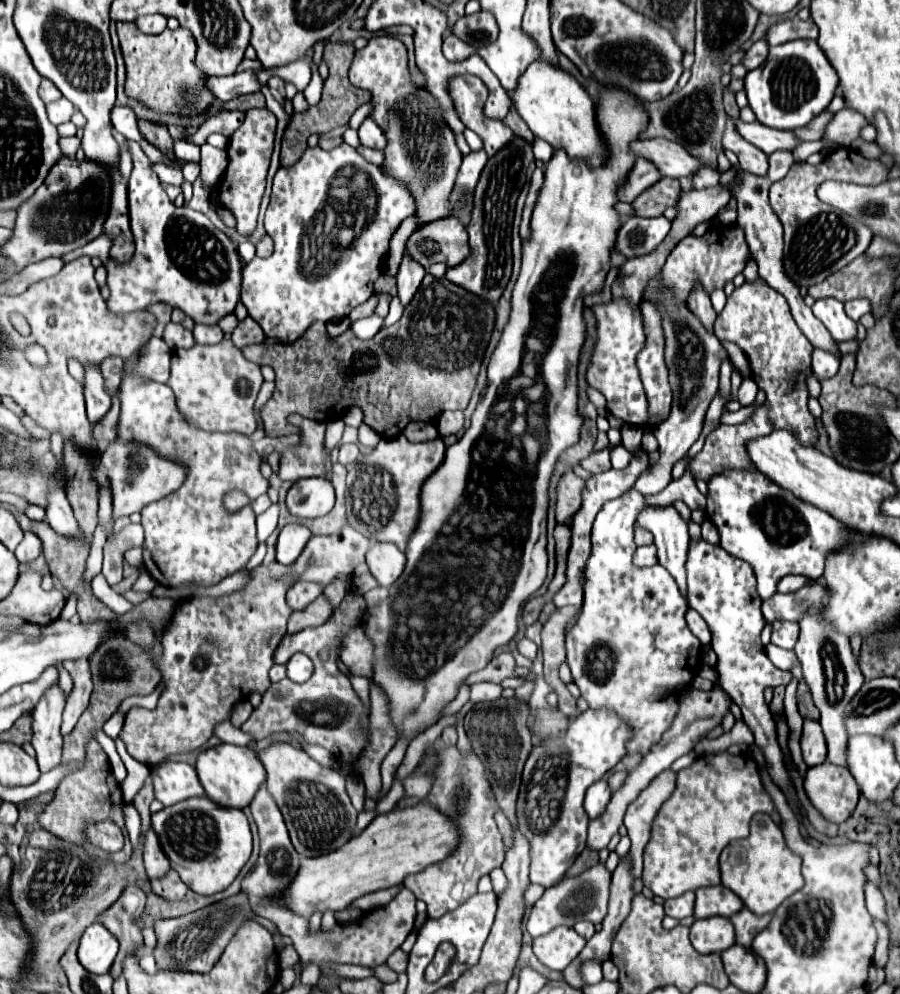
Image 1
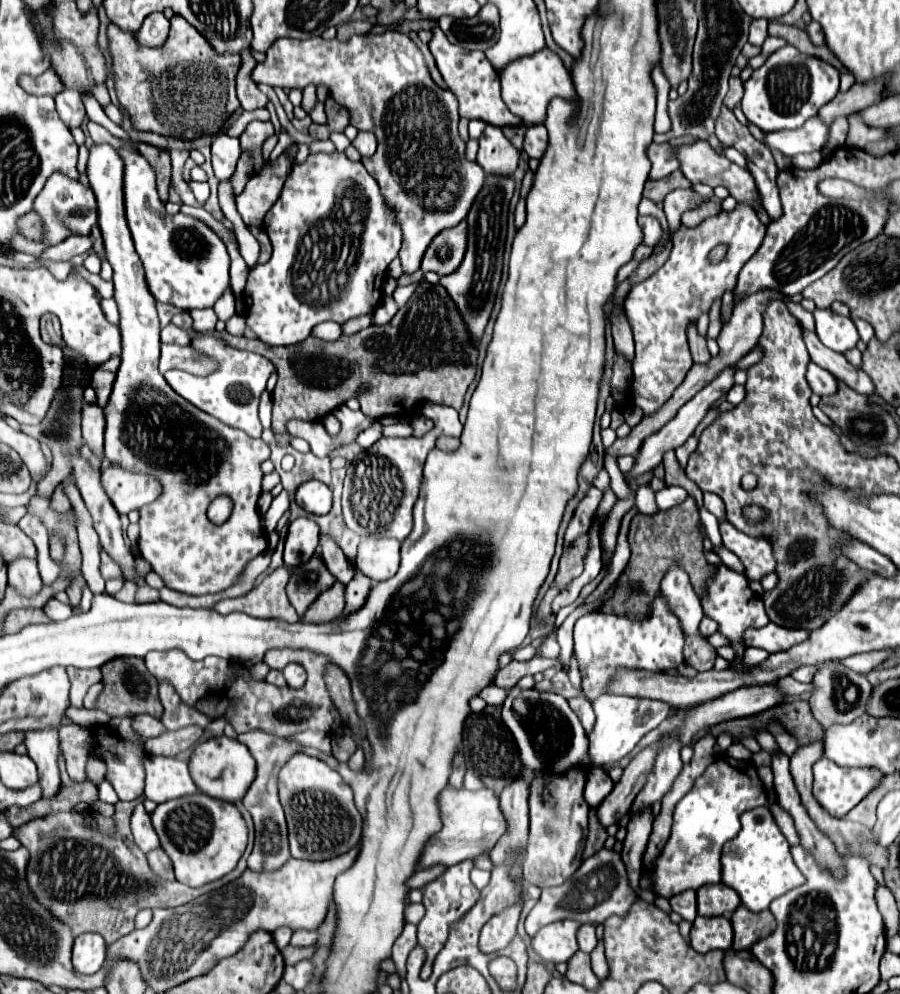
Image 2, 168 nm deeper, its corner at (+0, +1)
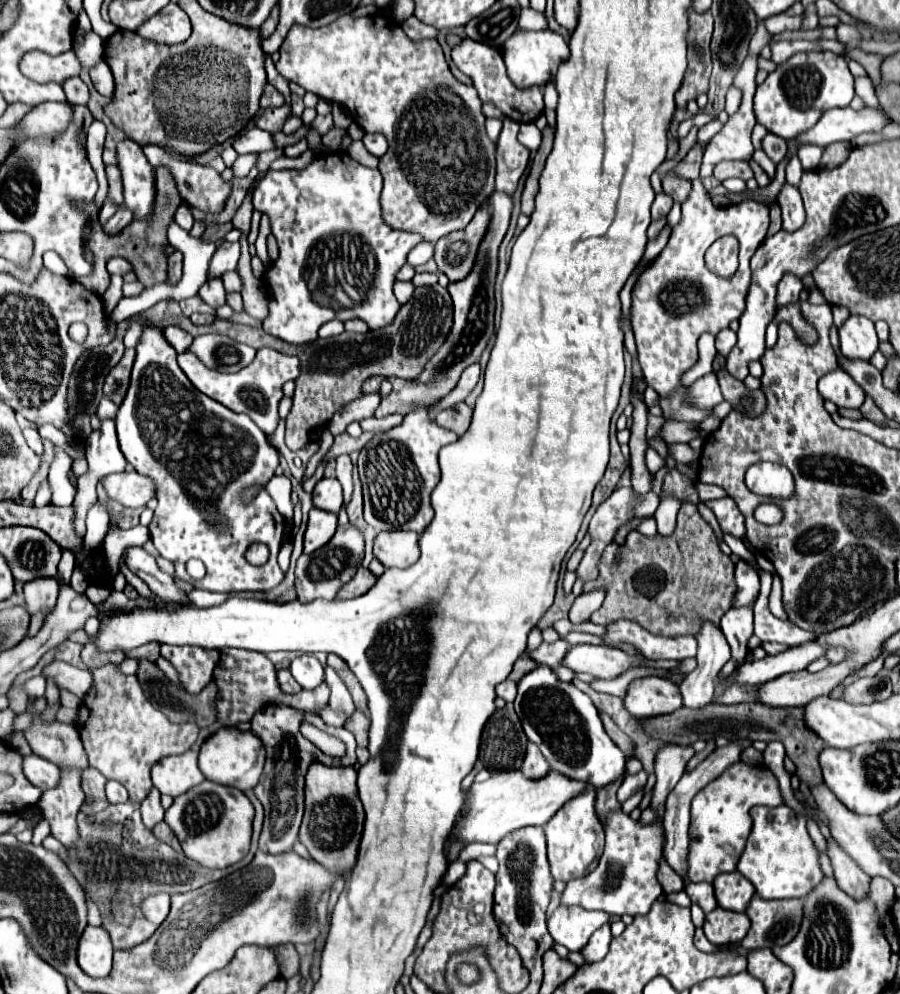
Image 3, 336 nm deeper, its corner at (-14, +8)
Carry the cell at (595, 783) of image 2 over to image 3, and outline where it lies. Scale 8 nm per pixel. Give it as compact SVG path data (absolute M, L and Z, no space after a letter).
M538 665L526 673L518 681L518 697L514 707L528 739L538 743L552 769L562 771L572 779L590 783L592 787L604 787L624 773L624 753L614 747L614 741L606 735L592 699L572 683L560 681L554 675L554 669Z

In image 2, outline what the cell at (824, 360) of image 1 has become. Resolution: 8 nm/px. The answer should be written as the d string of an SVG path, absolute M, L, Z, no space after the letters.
M810 362L810 364L808 364L806 380L808 380L808 384L810 384L812 392L816 392L818 396L834 394L834 392L836 392L836 378L834 378L828 370L820 368L820 366L818 366L818 364L814 364L814 362Z

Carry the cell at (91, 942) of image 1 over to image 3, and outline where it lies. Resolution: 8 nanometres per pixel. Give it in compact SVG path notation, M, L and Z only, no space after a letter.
M86 927L78 941L78 965L90 977L106 977L112 969L112 943L102 927Z

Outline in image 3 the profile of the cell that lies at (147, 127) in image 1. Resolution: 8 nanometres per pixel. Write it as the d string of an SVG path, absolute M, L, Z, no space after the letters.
M158 167L156 171L156 199L154 199L154 207L152 207L152 215L150 219L134 219L126 229L122 229L118 235L106 235L100 227L100 223L88 223L84 229L84 239L86 245L92 249L94 253L94 271L86 277L78 277L78 283L82 283L88 291L94 291L96 295L104 295L104 291L108 289L108 271L104 271L104 265L110 257L124 257L134 265L134 271L138 275L138 281L144 287L152 287L156 283L166 283L166 255L164 255L164 245L168 245L166 239L166 227L172 221L176 209L180 207L182 199L176 191L176 183L172 179L172 175L168 173L168 169Z

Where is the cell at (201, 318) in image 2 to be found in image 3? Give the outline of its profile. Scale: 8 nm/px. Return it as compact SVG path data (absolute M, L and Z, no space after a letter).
M208 279L208 281L200 287L198 295L200 295L202 301L208 303L212 309L216 309L218 305L224 305L224 303L226 303L226 301L224 301L226 291L224 291L220 279Z

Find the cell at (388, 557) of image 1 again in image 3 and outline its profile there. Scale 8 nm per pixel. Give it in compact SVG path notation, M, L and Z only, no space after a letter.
M384 531L374 541L374 555L386 567L406 569L420 557L418 533L414 531Z

